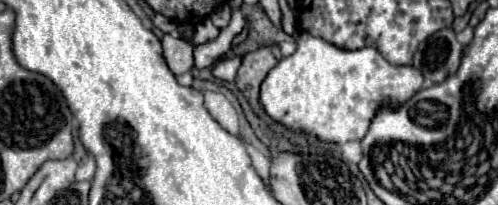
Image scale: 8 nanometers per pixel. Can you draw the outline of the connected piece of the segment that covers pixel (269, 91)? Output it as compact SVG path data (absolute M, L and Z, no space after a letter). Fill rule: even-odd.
M304 30L294 36L296 52L282 58L260 86L260 104L266 114L292 132L304 132L334 144L362 140L380 106L402 104L424 82L416 68L388 64L372 46L346 50Z

